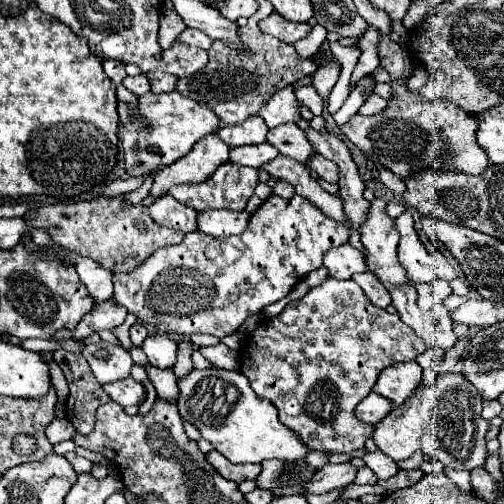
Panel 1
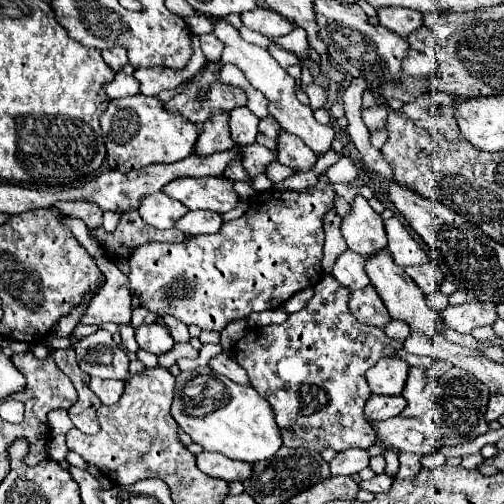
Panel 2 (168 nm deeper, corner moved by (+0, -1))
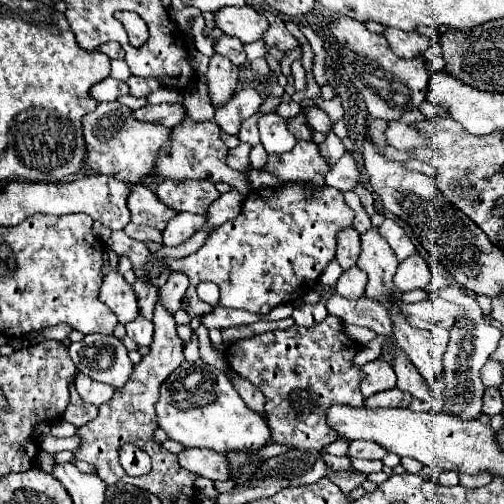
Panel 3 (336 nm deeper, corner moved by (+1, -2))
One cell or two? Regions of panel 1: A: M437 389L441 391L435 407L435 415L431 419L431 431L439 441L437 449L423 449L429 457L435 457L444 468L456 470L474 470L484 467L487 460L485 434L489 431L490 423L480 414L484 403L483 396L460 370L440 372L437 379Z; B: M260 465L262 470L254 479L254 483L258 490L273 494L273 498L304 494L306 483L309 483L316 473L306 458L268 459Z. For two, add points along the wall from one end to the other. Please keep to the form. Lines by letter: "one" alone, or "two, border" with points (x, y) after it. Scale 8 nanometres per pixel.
A: one
B: one

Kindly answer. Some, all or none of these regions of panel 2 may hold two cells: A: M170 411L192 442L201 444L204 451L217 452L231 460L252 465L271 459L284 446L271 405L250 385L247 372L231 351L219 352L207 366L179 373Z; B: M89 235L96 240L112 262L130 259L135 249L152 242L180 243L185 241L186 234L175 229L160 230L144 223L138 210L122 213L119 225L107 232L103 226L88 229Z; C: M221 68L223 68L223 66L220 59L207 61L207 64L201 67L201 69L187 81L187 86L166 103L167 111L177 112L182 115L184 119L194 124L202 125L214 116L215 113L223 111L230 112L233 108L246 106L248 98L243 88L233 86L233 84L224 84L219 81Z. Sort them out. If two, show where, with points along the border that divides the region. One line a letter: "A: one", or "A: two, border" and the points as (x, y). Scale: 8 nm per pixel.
A: two, border (208, 365), (232, 381), (249, 385)
B: one
C: one

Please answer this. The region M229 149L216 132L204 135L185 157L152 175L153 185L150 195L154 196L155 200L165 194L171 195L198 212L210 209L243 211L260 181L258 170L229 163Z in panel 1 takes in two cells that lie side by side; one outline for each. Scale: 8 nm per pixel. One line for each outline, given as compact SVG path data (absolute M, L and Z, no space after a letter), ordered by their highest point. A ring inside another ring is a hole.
M216 132L204 135L185 157L152 175L150 195L156 200L168 194L168 189L175 185L202 183L211 177L220 165L228 162L229 149Z
M229 162L220 165L211 177L202 183L179 184L168 189L168 195L173 196L177 201L188 205L195 211L202 212L210 209L232 209L243 211L247 201L253 195L258 184L258 170L253 167L243 167Z

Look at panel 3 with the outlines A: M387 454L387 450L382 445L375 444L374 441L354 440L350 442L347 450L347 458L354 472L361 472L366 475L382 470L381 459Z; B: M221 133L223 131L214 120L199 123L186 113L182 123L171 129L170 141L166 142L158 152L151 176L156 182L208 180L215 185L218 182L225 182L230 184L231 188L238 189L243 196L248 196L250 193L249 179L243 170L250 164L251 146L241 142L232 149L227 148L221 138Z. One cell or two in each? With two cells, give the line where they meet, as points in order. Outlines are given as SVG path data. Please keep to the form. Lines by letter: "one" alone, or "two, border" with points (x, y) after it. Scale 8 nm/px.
A: two, border (350, 458), (358, 457), (380, 460)
B: two, border (228, 148), (224, 161), (235, 170), (242, 172)

